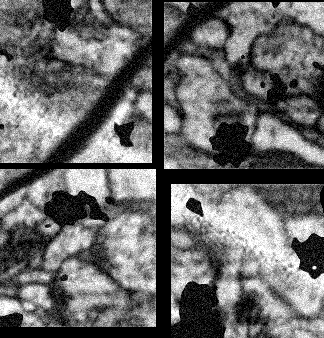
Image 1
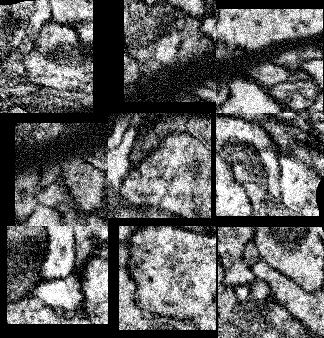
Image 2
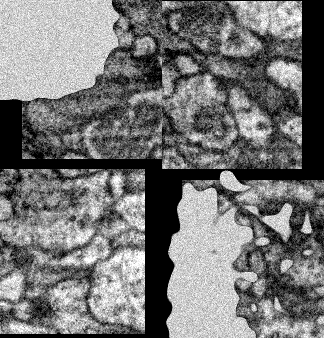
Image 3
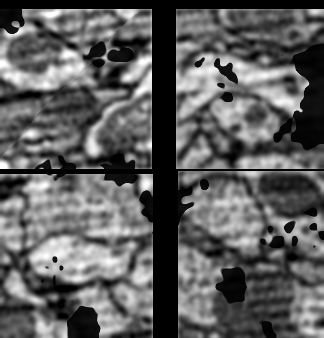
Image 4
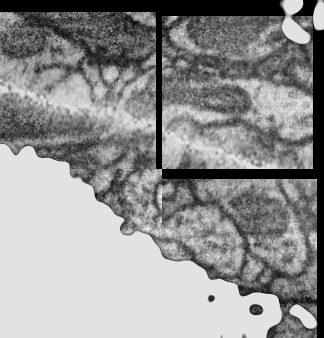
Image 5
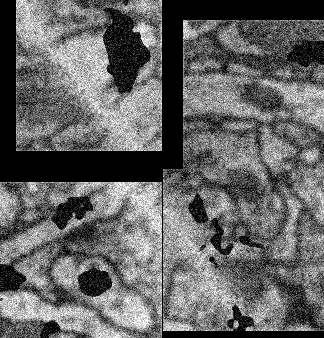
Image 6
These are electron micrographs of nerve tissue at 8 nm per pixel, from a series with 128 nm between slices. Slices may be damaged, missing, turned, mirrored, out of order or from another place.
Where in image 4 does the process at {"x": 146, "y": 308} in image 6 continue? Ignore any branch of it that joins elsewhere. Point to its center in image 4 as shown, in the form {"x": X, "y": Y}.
{"x": 69, "y": 260}

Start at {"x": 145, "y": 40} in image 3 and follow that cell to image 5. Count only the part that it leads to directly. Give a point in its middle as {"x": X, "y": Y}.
{"x": 46, "y": 77}

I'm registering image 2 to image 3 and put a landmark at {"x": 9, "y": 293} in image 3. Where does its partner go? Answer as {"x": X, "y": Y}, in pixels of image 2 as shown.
{"x": 44, "y": 278}

